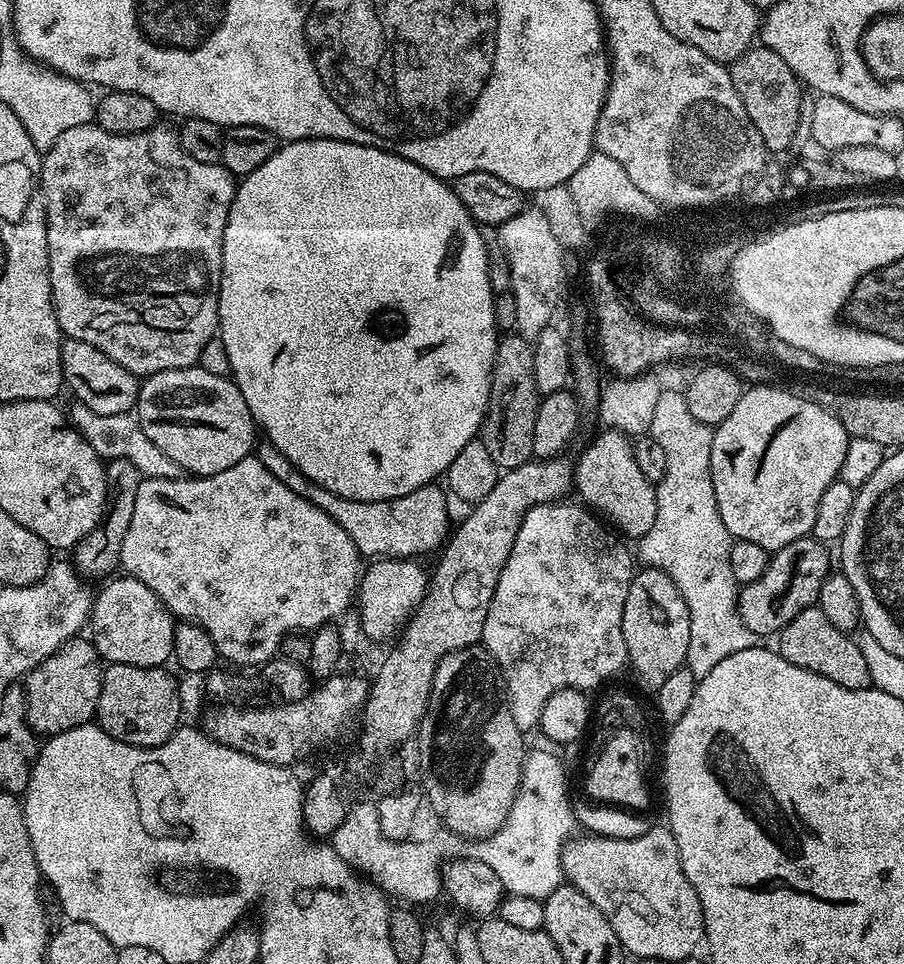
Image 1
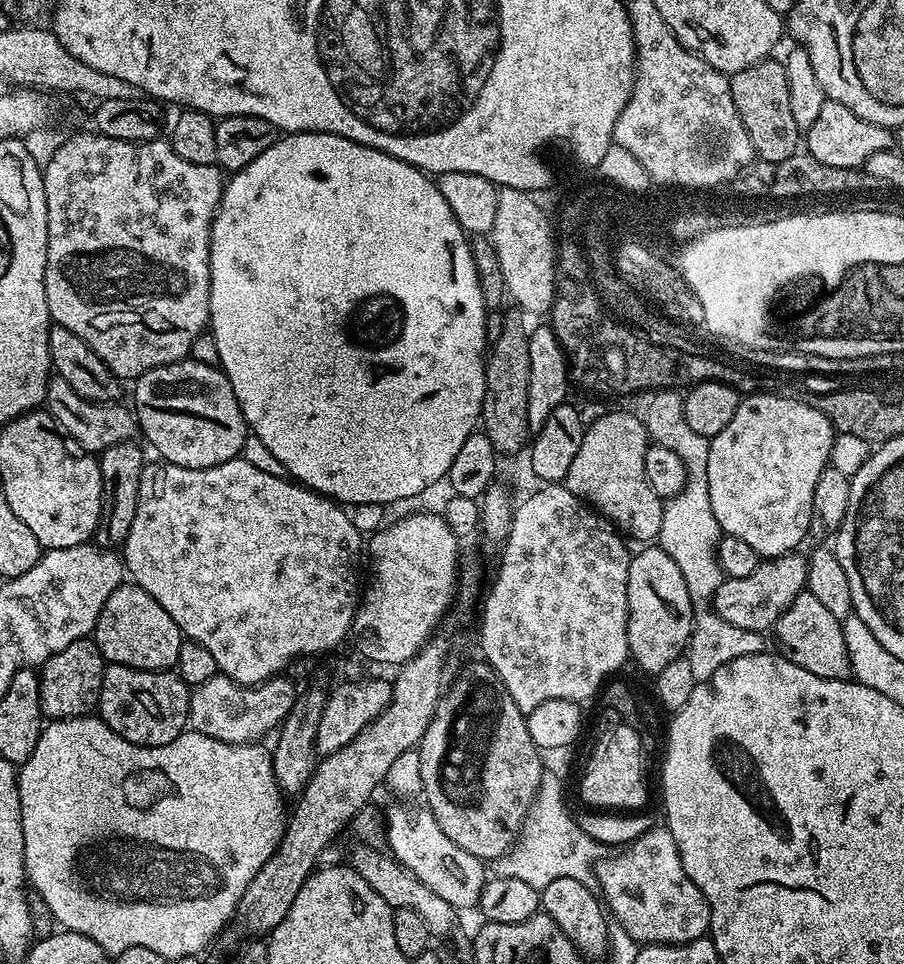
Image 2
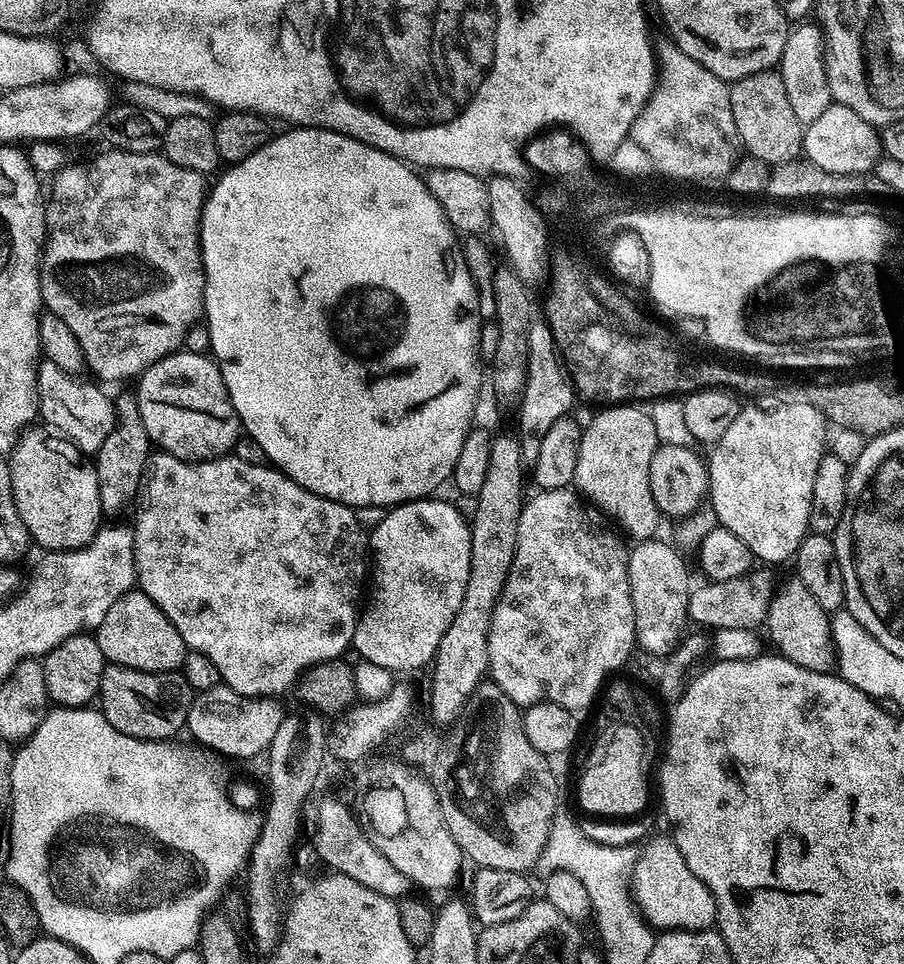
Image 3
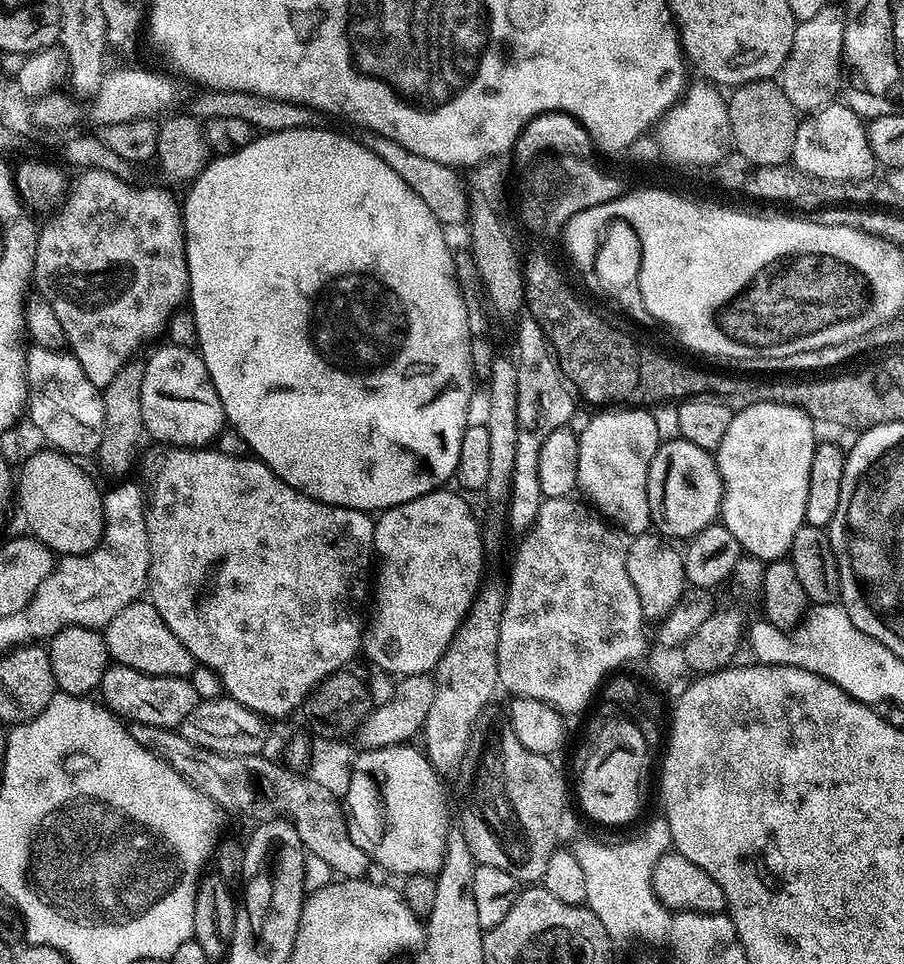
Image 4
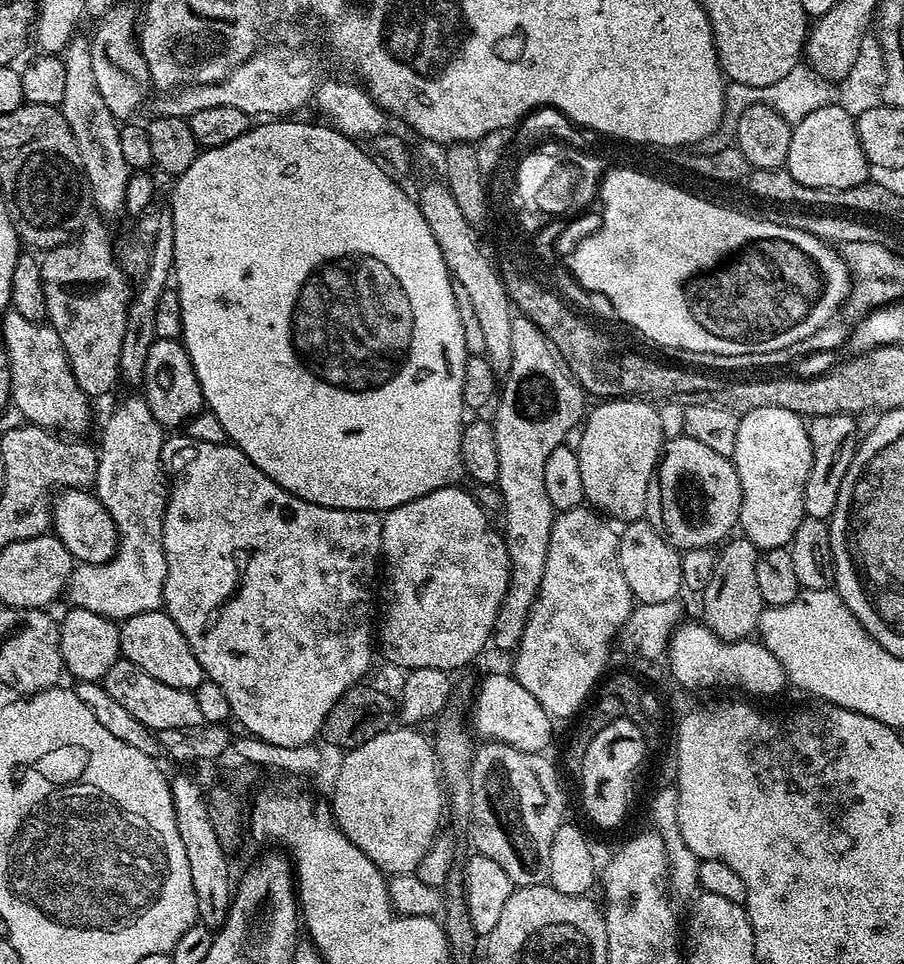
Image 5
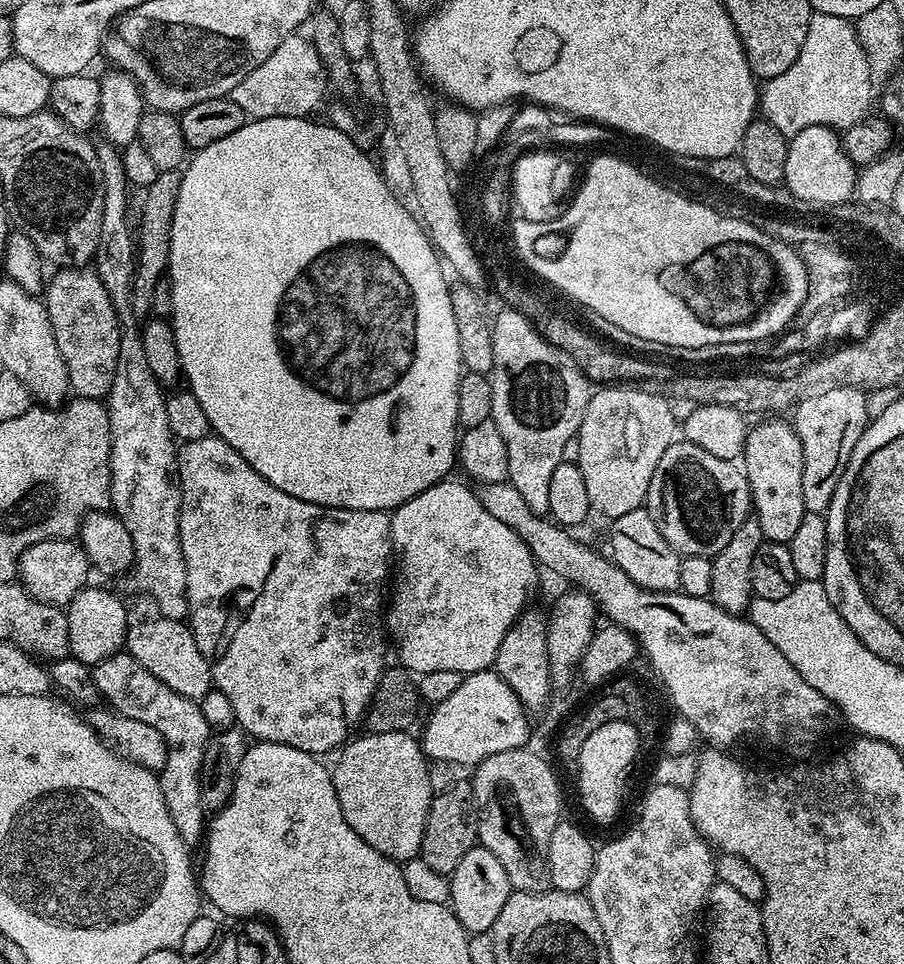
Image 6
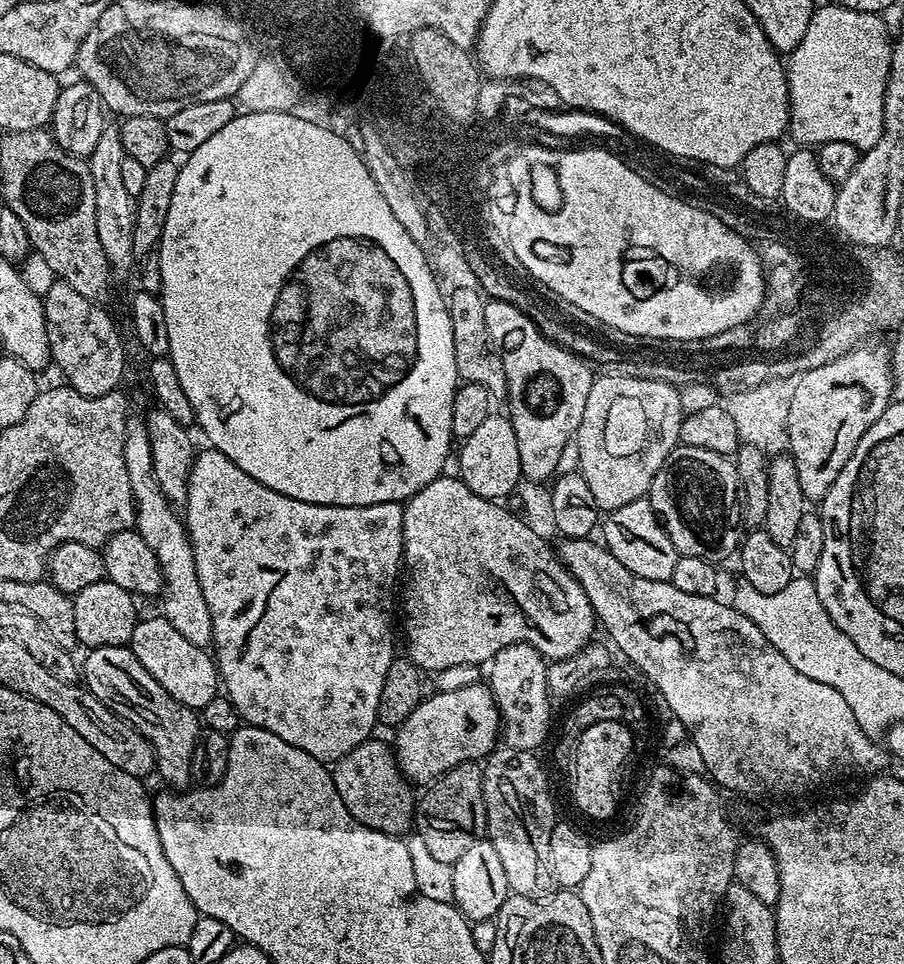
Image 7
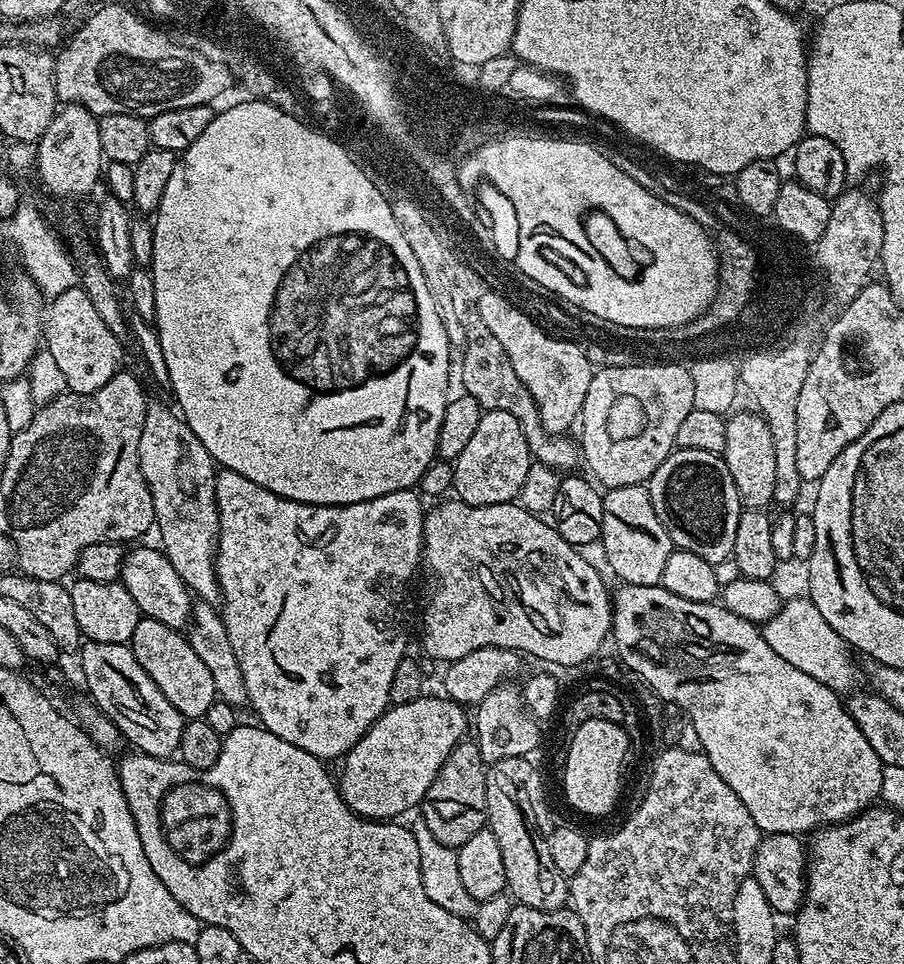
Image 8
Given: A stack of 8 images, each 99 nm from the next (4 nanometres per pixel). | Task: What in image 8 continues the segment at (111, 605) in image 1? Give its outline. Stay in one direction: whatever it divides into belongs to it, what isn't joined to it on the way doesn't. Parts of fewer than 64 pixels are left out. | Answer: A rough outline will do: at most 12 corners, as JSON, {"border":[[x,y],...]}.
{"border":[[142,618],[130,641],[166,702],[202,718],[214,677],[183,631]]}

